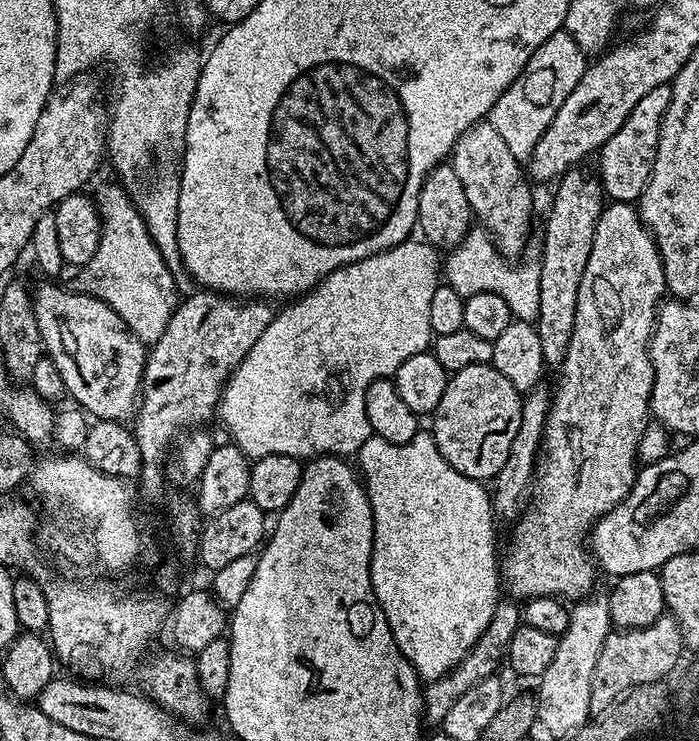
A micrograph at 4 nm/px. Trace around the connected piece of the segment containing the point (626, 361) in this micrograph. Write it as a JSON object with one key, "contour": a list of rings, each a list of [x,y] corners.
{"contour":[[[609,203],[598,218],[598,226],[594,226],[594,246],[590,246],[590,258],[586,261],[586,274],[582,274],[582,286],[578,286],[578,310],[574,314],[574,334],[570,334],[570,346],[566,350],[566,358],[560,363],[558,375],[560,381],[550,396],[548,417],[544,422],[542,439],[542,458],[537,459],[534,467],[534,479],[530,489],[530,503],[526,511],[515,521],[516,529],[512,532],[512,545],[508,548],[508,557],[499,561],[502,588],[509,597],[525,602],[539,596],[553,596],[564,602],[579,602],[593,591],[596,584],[598,565],[586,541],[590,536],[592,525],[596,524],[618,502],[626,498],[626,494],[634,486],[638,471],[636,451],[642,442],[642,434],[648,429],[652,410],[652,387],[654,386],[654,366],[650,358],[650,342],[652,331],[656,328],[656,314],[665,299],[666,285],[664,282],[664,267],[660,261],[660,249],[656,247],[648,227],[640,221],[639,211],[632,204]]]}

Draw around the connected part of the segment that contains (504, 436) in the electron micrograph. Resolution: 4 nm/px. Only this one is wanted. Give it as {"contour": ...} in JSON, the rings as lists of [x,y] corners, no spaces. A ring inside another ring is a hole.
{"contour":[[[475,364],[451,373],[448,385],[442,393],[436,411],[431,413],[430,431],[442,458],[466,474],[481,482],[495,480],[506,466],[510,446],[514,446],[514,434],[518,434],[518,422],[522,422],[522,394],[491,364]]]}

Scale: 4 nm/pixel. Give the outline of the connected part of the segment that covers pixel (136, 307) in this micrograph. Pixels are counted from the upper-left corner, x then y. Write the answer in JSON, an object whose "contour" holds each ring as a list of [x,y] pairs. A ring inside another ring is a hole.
{"contour":[[[119,183],[104,184],[94,195],[100,214],[100,241],[88,264],[79,269],[75,287],[105,300],[127,328],[146,346],[155,344],[166,330],[178,303],[178,282],[168,272],[162,254],[146,230],[129,193]]]}

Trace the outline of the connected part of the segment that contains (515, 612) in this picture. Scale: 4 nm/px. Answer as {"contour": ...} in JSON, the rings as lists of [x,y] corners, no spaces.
{"contour":[[[501,602],[496,605],[494,618],[490,618],[490,626],[480,635],[476,645],[465,654],[462,662],[458,662],[458,666],[451,668],[442,678],[427,681],[422,692],[422,716],[425,721],[444,721],[450,706],[454,706],[454,702],[458,702],[458,698],[462,698],[462,694],[470,690],[470,686],[501,671],[500,664],[502,668],[502,661],[508,655],[510,638],[514,636],[514,630],[522,627],[521,605],[516,602],[508,603],[512,604]]]}

